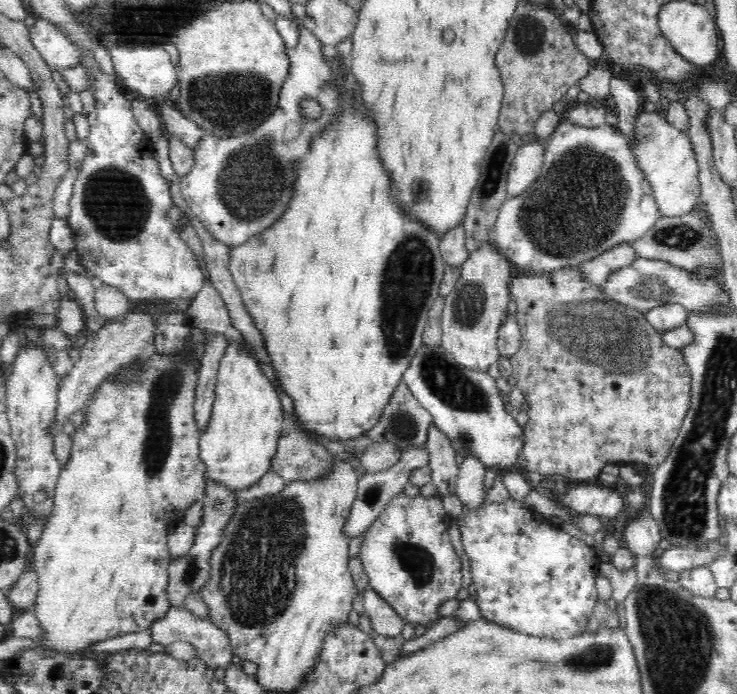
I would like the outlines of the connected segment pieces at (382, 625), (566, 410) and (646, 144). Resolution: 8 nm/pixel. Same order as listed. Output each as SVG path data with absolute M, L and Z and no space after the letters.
M368 587L362 596L365 613L372 621L372 630L377 634L391 638L398 636L405 623L395 610L376 591Z
M564 268L561 271L539 273L537 275L520 276L513 278L509 286L511 296L516 300L516 320L520 325L521 344L518 352L509 359L512 361L513 376L516 386L524 395L524 402L529 406L528 420L522 426L524 446L518 454L517 463L526 468L533 478L543 474L562 474L567 483L578 484L590 480L601 474L606 464L644 464L654 468L662 464L669 454L670 448L678 436L680 427L686 418L686 412L690 408L690 373L684 363L681 349L673 349L666 346L660 339L659 332L646 320L645 313L636 310L636 307L616 302L616 299L608 297L600 284L592 284L585 280L581 272L576 268Z
M642 109L632 125L634 125L633 134L626 135L627 142L629 143L629 148L631 148L632 155L636 158L636 165L644 173L644 177L648 179L648 184L650 184L650 188L652 189L652 195L654 195L654 201L656 201L656 207L658 207L660 216L672 218L692 213L700 201L701 188L699 164L697 163L689 136L686 136L684 131L674 128L665 117L661 117L659 110L647 111Z

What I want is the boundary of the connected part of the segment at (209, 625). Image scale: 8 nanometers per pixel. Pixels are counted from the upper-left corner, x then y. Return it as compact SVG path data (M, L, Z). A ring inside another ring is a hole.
M169 608L164 618L154 622L150 628L153 647L163 648L172 642L184 640L196 648L197 655L213 668L226 668L232 663L233 648L229 636L224 630L215 626L212 621L197 618L188 609Z

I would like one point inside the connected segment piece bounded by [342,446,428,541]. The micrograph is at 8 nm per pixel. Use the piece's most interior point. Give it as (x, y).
(375, 490)

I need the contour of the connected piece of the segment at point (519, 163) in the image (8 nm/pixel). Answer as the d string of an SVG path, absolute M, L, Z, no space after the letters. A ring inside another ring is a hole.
M528 144L519 148L507 176L509 197L520 196L538 178L544 157L544 144Z

